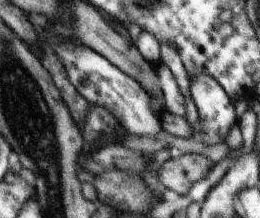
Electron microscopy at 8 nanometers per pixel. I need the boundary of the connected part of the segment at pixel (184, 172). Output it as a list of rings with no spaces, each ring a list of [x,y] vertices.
[[[181,154],[175,159],[162,163],[159,177],[165,188],[179,195],[187,195],[191,185],[205,179],[214,166],[214,162],[201,154]]]

